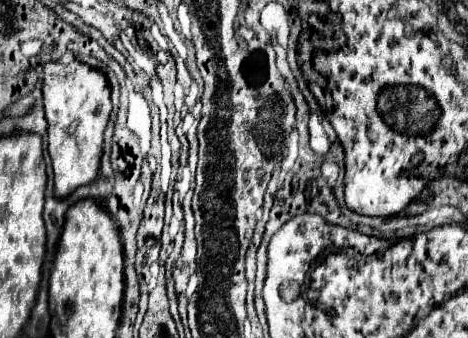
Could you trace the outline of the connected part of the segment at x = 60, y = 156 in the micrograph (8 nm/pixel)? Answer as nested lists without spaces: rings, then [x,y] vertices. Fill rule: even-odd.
[[[48,61],[44,65],[44,81],[42,81],[42,101],[44,101],[44,111],[46,111],[46,121],[48,121],[48,153],[52,159],[52,169],[54,169],[54,195],[58,199],[70,195],[76,187],[88,185],[90,181],[96,179],[98,169],[100,169],[100,155],[102,155],[102,137],[104,137],[104,127],[108,123],[110,115],[110,87],[106,83],[106,77],[88,67],[86,63],[72,61],[68,65],[60,61]]]

